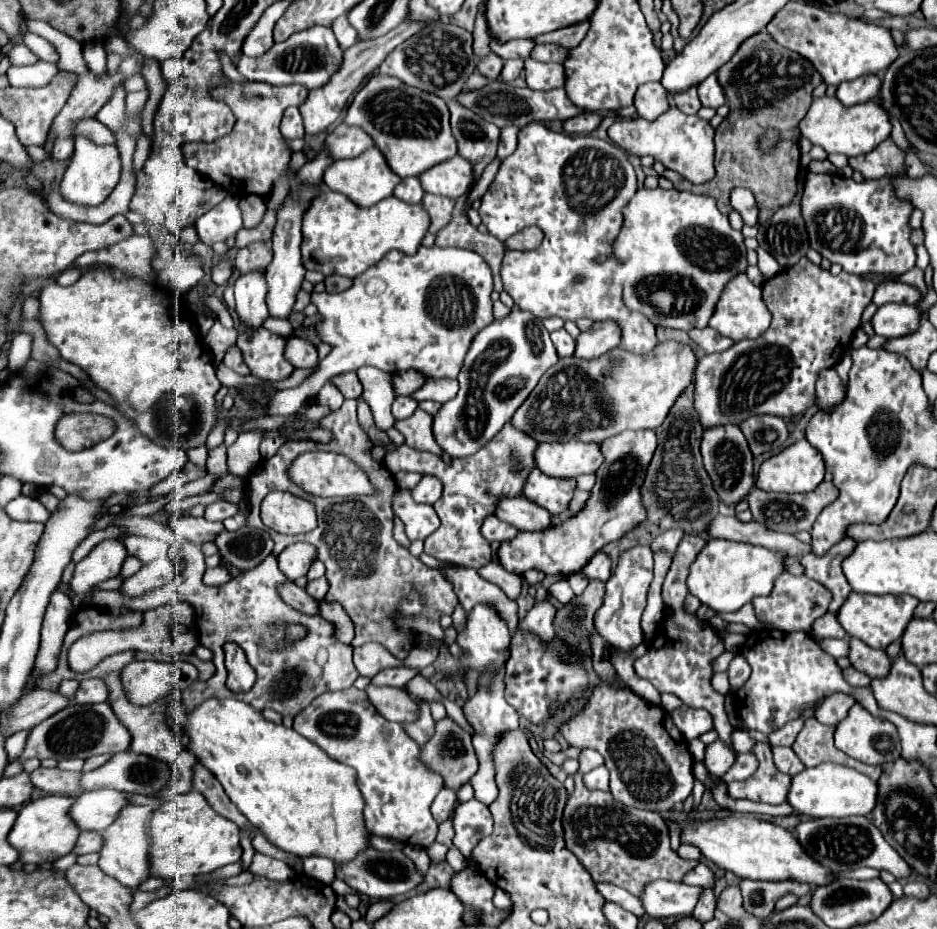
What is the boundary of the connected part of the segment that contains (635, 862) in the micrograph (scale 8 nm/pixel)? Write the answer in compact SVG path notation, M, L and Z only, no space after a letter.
M580 771L574 773L574 785L574 793L568 797L562 815L564 841L566 849L578 857L594 881L614 883L638 897L646 883L654 879L682 881L698 865L696 861L680 859L670 849L668 823L658 813L626 807L610 793L586 789Z

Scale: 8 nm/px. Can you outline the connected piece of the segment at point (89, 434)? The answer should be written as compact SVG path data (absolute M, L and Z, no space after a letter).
M92 413L64 415L56 427L56 439L70 451L92 447L114 433L114 421Z

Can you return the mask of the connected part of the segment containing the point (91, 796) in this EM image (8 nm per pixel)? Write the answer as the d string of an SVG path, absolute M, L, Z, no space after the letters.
M114 789L86 791L74 803L70 815L82 831L104 831L112 825L124 805L130 803L130 793L118 793Z

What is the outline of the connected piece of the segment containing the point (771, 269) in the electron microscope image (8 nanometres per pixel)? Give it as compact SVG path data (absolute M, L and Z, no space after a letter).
M760 247L756 249L756 253L758 253L758 269L762 271L762 275L766 279L770 279L770 277L774 277L774 275L778 275L782 271L782 267L774 261L774 257L770 257L770 253L762 251Z

